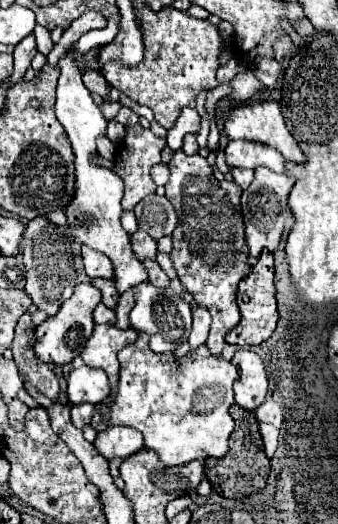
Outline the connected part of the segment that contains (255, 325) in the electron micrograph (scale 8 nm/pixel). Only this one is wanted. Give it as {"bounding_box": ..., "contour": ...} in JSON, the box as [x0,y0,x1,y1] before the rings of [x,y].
{"bounding_box":[226,256,278,346],"contour":[[[260,256],[256,266],[252,266],[250,274],[240,282],[240,286],[238,286],[238,308],[240,308],[242,320],[238,322],[238,326],[230,334],[226,334],[226,342],[236,344],[236,346],[244,346],[244,344],[252,346],[252,344],[260,344],[260,342],[268,340],[276,328],[276,322],[278,322],[276,298],[274,298],[272,256]]]}

